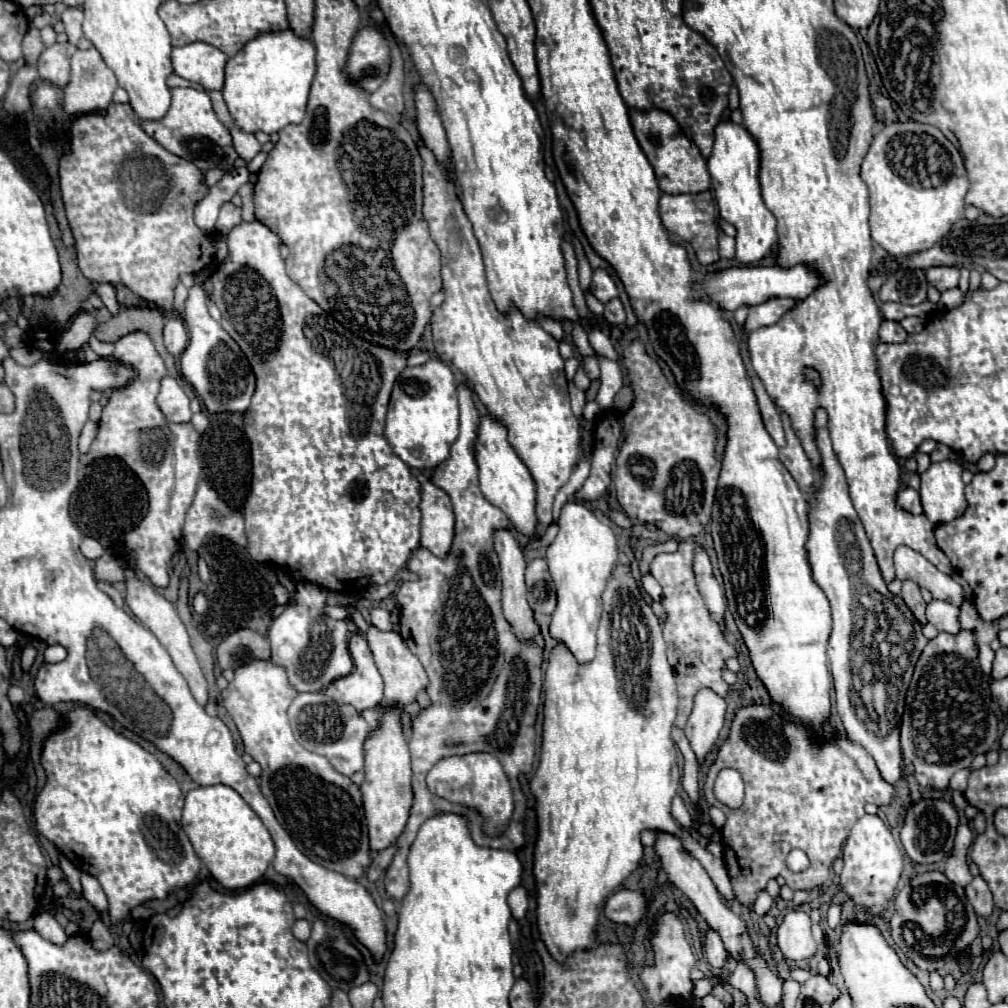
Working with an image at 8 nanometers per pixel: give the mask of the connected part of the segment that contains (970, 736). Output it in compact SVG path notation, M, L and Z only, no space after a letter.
M962 629L960 633L940 633L936 639L928 641L926 649L922 651L914 677L910 681L906 693L906 709L902 715L900 727L900 743L902 753L910 759L914 775L922 787L932 789L946 789L950 777L962 769L970 767L972 759L978 753L986 753L998 737L998 719L992 711L992 697L990 685L984 677L980 663L978 663L978 649L976 649L976 633Z

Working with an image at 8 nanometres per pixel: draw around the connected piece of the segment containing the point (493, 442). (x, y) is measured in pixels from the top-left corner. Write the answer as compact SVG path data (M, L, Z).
M484 415L478 425L478 439L476 439L476 463L480 469L480 489L484 497L502 509L510 521L510 525L524 537L532 539L538 535L538 517L536 517L536 483L528 471L528 467L522 463L522 459L516 455L516 451L510 447L506 439L506 429L500 425L494 417Z

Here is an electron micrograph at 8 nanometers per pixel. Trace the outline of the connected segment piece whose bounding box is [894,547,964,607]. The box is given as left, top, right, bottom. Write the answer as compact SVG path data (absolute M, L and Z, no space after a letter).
M898 547L894 551L894 567L896 567L896 579L900 581L910 579L918 587L928 589L934 599L962 607L964 589L950 575L940 573L928 559L924 559L910 547Z

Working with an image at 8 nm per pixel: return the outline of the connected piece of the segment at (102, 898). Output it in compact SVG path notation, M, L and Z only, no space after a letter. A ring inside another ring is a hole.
M82 873L80 881L82 881L82 895L84 895L84 899L88 903L92 903L100 913L106 913L108 911L108 901L106 901L106 895L104 895L100 883L92 875L88 875L88 873Z

